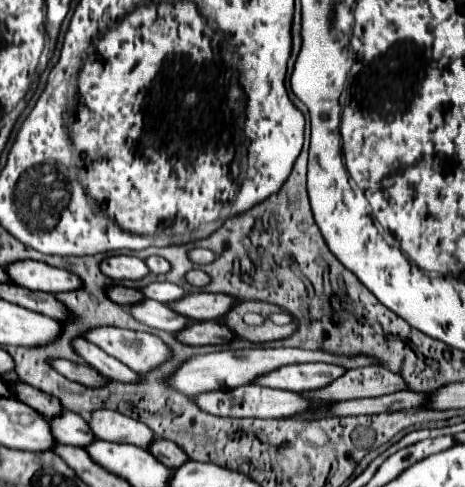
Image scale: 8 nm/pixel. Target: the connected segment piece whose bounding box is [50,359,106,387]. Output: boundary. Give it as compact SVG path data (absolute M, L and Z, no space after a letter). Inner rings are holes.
M52 359L50 365L60 375L64 375L72 381L84 383L88 387L100 387L100 385L106 383L106 379L96 369L92 369L90 365L78 365L78 363L72 363L72 361L66 361L66 359Z

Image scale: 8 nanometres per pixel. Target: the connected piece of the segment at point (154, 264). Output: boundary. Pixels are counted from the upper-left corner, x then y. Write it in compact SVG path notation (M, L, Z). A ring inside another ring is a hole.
M148 257L144 263L150 267L150 271L152 271L154 275L160 275L160 273L170 271L170 263L168 263L166 259L162 259L162 257Z

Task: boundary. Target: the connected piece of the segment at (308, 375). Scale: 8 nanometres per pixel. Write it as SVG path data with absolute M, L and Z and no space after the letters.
M292 363L284 365L278 371L270 371L254 379L254 385L284 389L284 391L310 391L320 389L338 379L344 373L344 367L330 363Z

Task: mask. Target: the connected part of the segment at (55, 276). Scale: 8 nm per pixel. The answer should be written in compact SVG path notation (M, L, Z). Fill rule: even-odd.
M32 259L8 263L6 275L10 277L12 283L26 287L30 291L60 293L60 291L72 291L80 287L80 279L74 273Z

